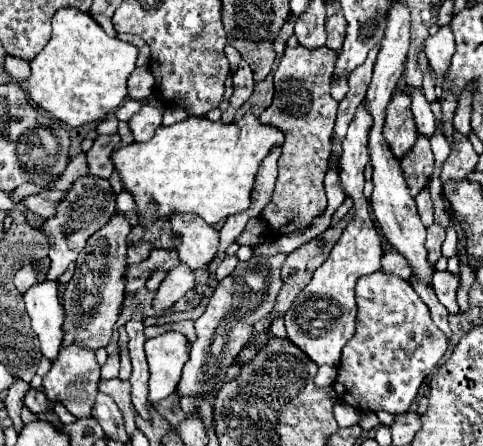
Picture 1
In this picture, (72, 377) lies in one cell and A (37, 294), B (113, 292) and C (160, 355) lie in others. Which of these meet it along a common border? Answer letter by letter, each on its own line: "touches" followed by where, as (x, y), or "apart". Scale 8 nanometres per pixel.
A: touches (58, 354)
B: touches (80, 346)
C: apart

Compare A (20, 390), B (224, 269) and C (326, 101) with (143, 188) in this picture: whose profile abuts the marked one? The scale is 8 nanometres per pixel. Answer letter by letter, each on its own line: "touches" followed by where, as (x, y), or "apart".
A: apart
B: apart
C: touches (279, 131)

